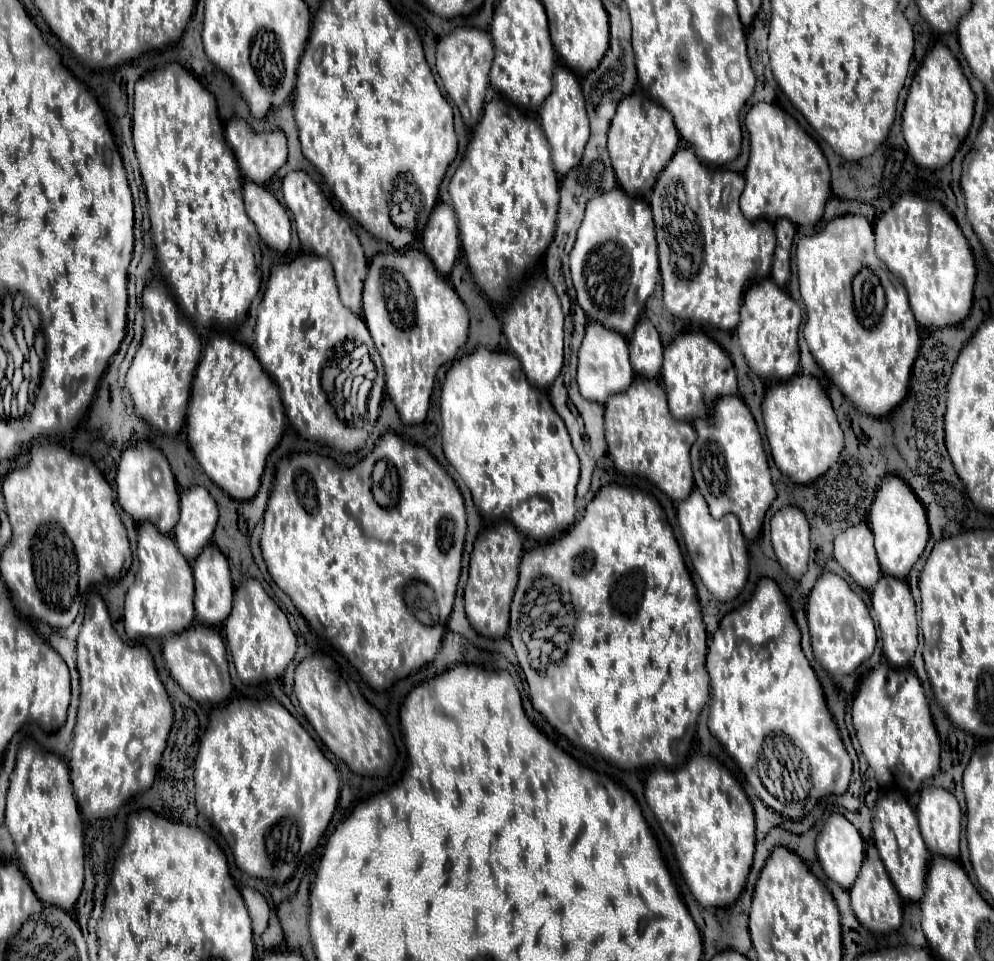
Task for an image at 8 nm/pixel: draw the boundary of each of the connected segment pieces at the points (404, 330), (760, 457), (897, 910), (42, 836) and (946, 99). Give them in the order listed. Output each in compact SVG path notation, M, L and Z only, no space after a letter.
M420 251L376 255L364 283L364 319L384 363L386 393L404 425L426 419L436 371L468 339L468 311L454 287Z
M720 397L714 409L716 415L712 419L694 421L698 433L698 439L690 449L694 483L704 495L712 517L718 519L726 513L734 513L740 521L744 539L754 541L762 529L768 507L776 499L762 437L750 409L740 397Z
M874 845L866 847L866 857L864 857L862 871L860 871L856 883L848 891L850 891L854 915L868 931L890 933L890 931L896 931L900 927L900 923L902 923L902 899L900 899L900 895L896 895L896 889L892 887L892 883L888 879L888 873L884 871L882 859L880 859L880 855L876 855Z
M32 741L24 743L16 757L16 769L10 777L10 789L6 799L6 825L16 845L16 857L22 873L30 881L36 897L44 903L70 911L80 897L80 887L84 883L84 827L78 813L76 799L72 795L72 783L66 763L52 755L40 751Z
M934 45L932 51L924 57L922 67L918 69L910 85L910 93L902 113L902 135L914 163L930 171L946 167L964 141L972 123L972 115L974 93L962 73L962 67L946 45Z

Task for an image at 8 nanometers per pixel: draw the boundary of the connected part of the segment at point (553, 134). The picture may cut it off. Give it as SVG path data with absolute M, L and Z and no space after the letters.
M558 65L558 67L554 67L554 79L552 81L554 81L554 89L546 97L546 101L540 109L540 125L542 125L542 131L544 131L544 135L552 147L554 169L560 177L564 177L568 171L572 171L574 167L580 165L590 129L588 129L588 115L586 115L586 105L584 105L584 97L580 91L578 77L570 69Z

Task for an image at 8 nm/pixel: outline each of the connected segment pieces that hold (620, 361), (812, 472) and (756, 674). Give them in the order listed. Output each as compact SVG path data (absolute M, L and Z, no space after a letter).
M588 323L584 341L582 341L580 351L578 351L576 383L578 383L580 395L588 401L604 403L604 399L608 399L610 395L626 391L630 387L632 379L634 379L634 371L632 371L632 365L628 361L626 339L616 331L602 327L600 323Z
M796 375L790 381L774 383L766 389L762 403L766 437L776 467L794 483L806 485L824 475L842 453L844 435L836 421L832 403L820 383L808 375Z
M760 579L746 609L736 609L720 621L706 667L710 673L708 729L738 763L766 807L798 821L818 799L846 793L852 761L826 707L822 687L802 653L790 607L772 579Z

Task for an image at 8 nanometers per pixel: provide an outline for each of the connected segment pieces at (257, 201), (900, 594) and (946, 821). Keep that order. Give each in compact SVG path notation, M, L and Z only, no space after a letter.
M244 183L246 213L256 225L262 241L276 253L286 253L290 247L290 219L280 201L262 185Z
M882 577L876 587L872 589L872 609L878 617L878 625L882 631L882 643L884 643L884 657L892 667L908 667L912 661L912 655L918 645L918 621L916 621L916 607L914 599L910 595L910 589L904 581Z
M928 787L922 791L916 815L928 851L956 861L962 817L956 797L946 789Z

